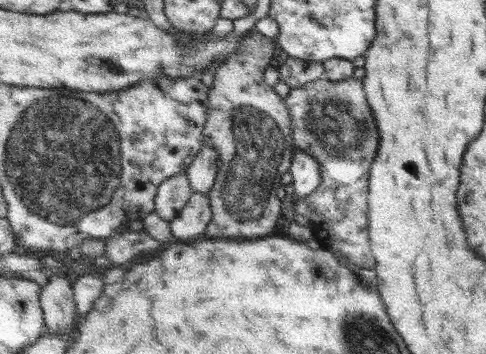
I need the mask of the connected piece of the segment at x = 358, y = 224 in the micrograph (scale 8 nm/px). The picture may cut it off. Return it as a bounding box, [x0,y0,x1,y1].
[285,76,380,269]

